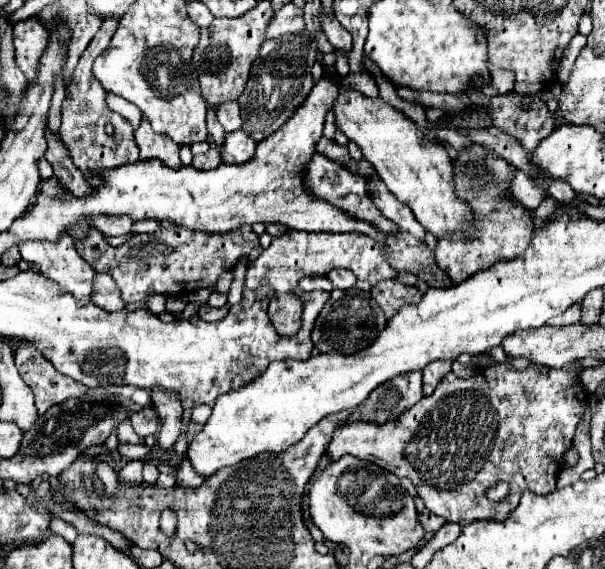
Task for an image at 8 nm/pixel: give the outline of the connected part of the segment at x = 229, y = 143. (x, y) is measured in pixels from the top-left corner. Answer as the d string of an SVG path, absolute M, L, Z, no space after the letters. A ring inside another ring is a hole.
M243 130L227 132L223 146L221 146L221 160L225 164L247 162L253 156L255 146L257 142L253 142L253 138L249 138L249 134L245 134Z

